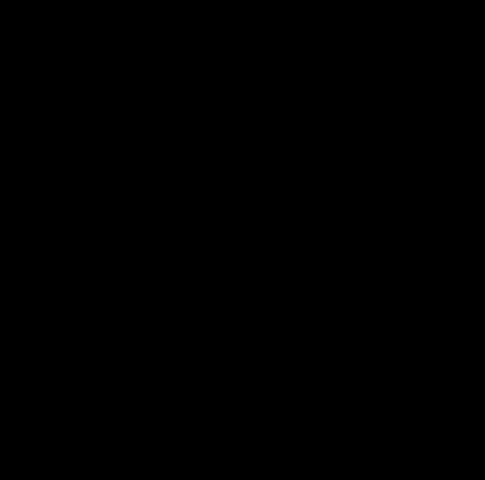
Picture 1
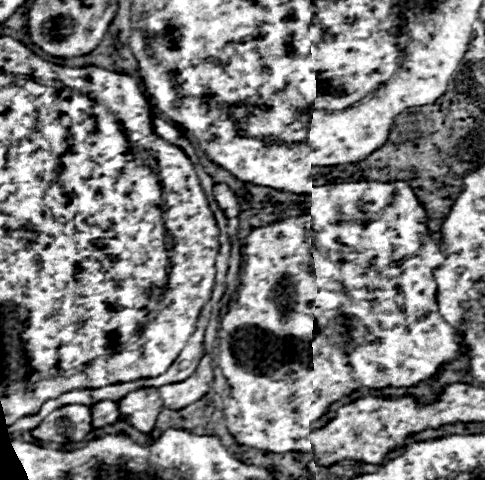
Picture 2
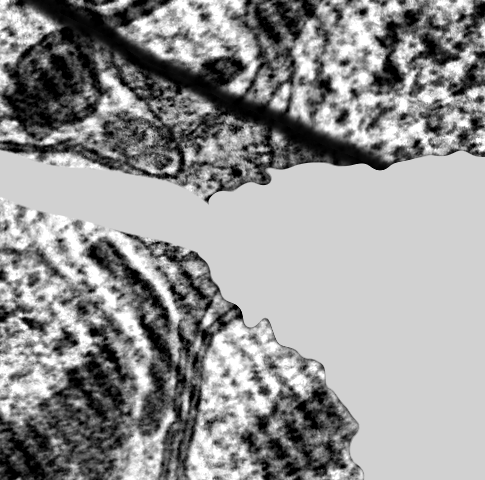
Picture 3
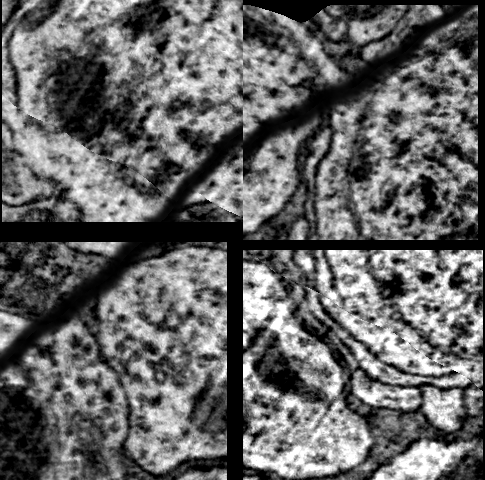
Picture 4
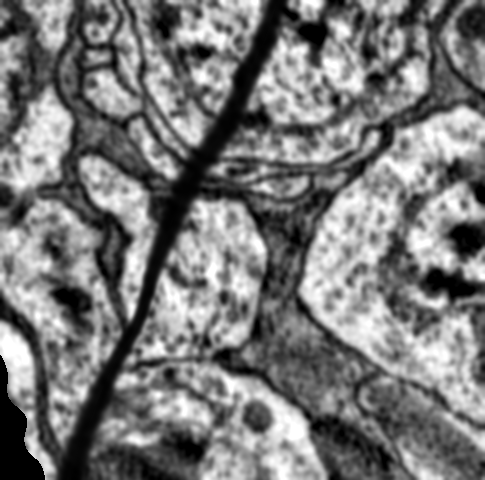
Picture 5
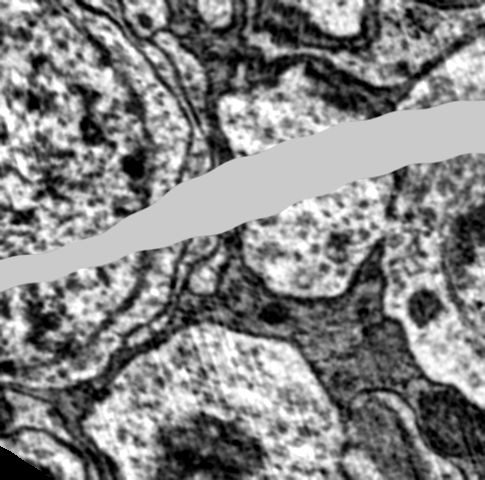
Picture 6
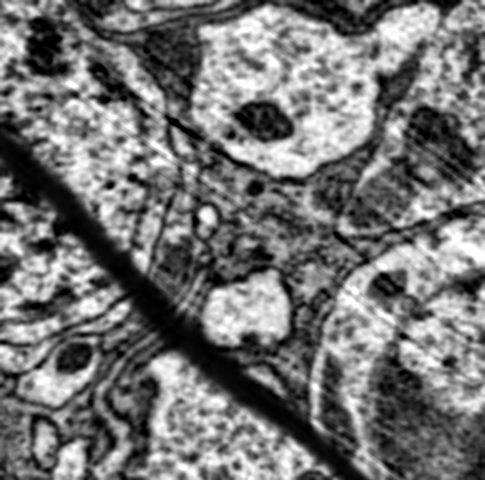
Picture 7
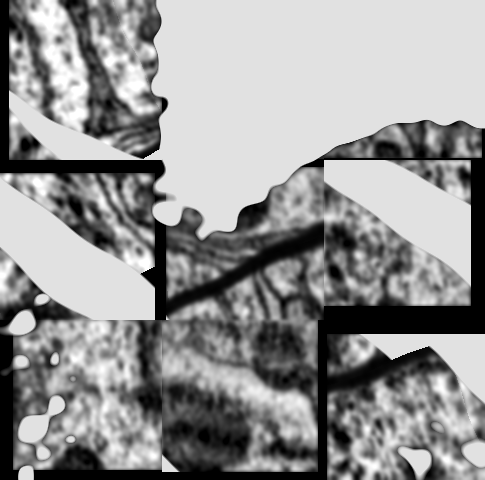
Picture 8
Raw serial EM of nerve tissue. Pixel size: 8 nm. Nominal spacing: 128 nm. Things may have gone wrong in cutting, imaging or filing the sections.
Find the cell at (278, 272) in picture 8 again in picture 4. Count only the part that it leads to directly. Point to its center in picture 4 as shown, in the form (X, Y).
(446, 409)

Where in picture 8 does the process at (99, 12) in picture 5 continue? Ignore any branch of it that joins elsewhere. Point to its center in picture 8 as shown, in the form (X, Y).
(146, 199)

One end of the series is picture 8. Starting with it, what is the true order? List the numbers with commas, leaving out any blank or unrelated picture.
8, 2, 4, 5, 6, 7, 3

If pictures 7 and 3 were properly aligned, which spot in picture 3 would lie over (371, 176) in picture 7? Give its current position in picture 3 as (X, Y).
(124, 103)

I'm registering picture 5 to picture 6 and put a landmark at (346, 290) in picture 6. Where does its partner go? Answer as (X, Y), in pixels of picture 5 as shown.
(248, 323)

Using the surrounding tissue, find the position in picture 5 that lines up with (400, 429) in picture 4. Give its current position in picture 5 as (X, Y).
(111, 141)

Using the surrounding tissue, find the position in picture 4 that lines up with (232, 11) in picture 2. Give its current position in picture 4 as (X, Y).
(257, 94)

